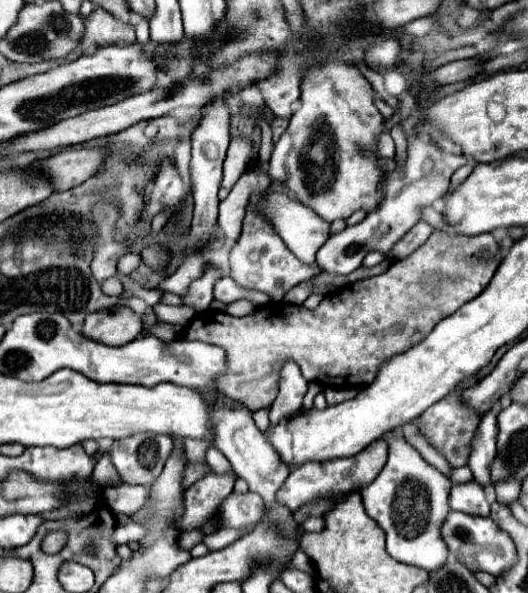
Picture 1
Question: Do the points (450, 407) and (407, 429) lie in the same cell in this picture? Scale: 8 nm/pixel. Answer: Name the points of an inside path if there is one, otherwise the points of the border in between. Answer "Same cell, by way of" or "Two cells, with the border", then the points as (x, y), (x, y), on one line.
Two cells, with the border (417, 424), (420, 433), (438, 453), (441, 453), (448, 460), (451, 468)

